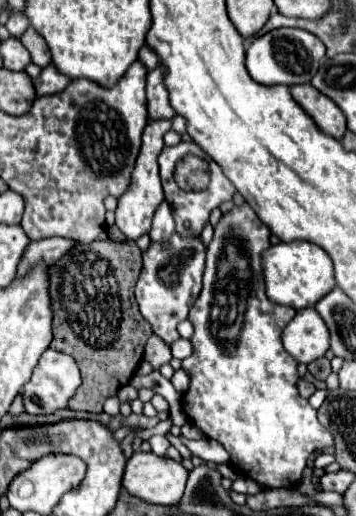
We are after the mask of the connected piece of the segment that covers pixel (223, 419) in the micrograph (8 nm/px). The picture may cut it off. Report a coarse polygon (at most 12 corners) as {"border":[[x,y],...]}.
{"border":[[247,202],[189,312],[189,422],[243,476],[293,488],[335,446],[299,396]]}

